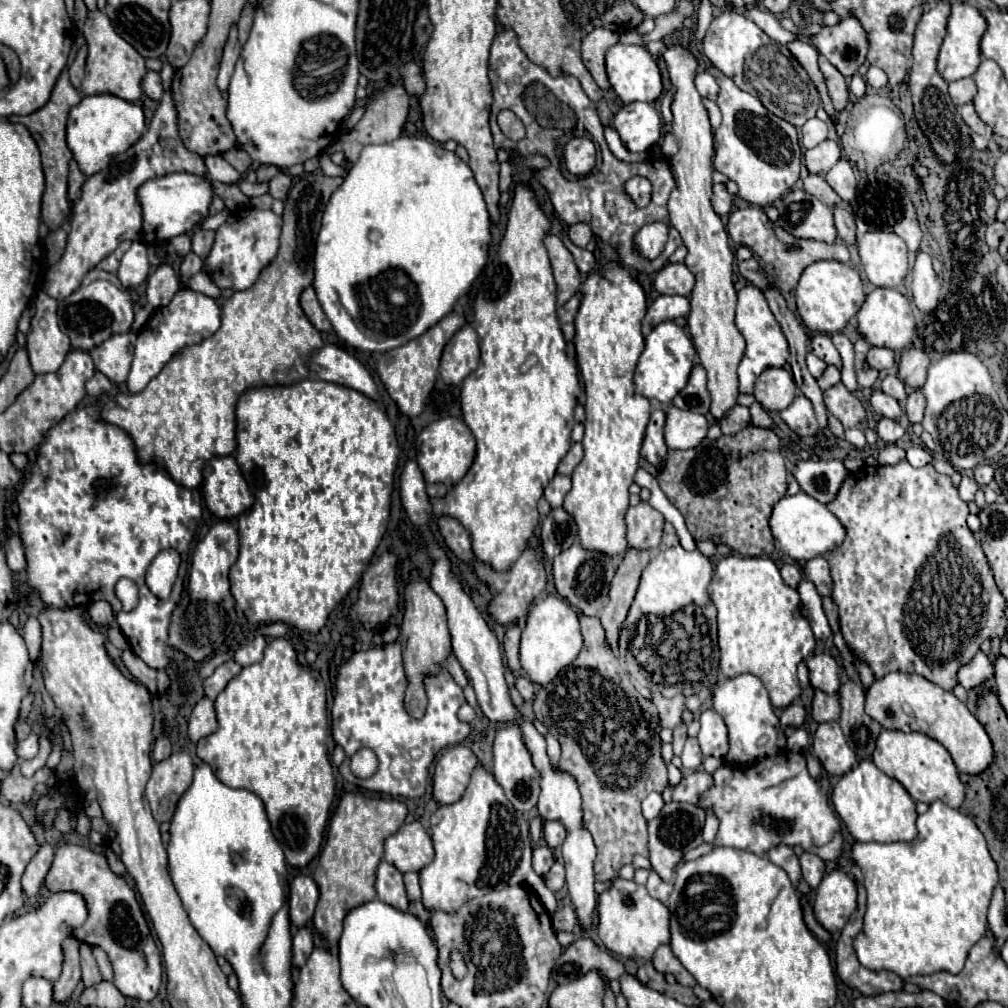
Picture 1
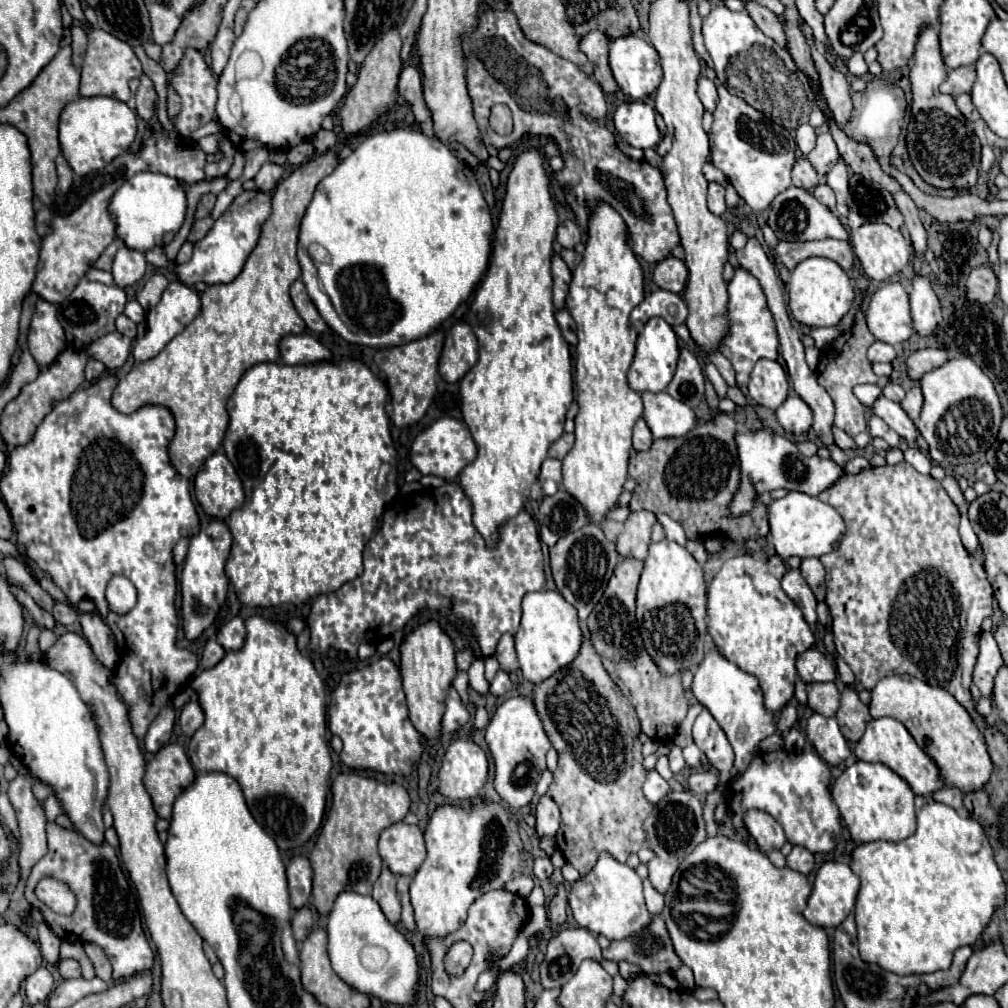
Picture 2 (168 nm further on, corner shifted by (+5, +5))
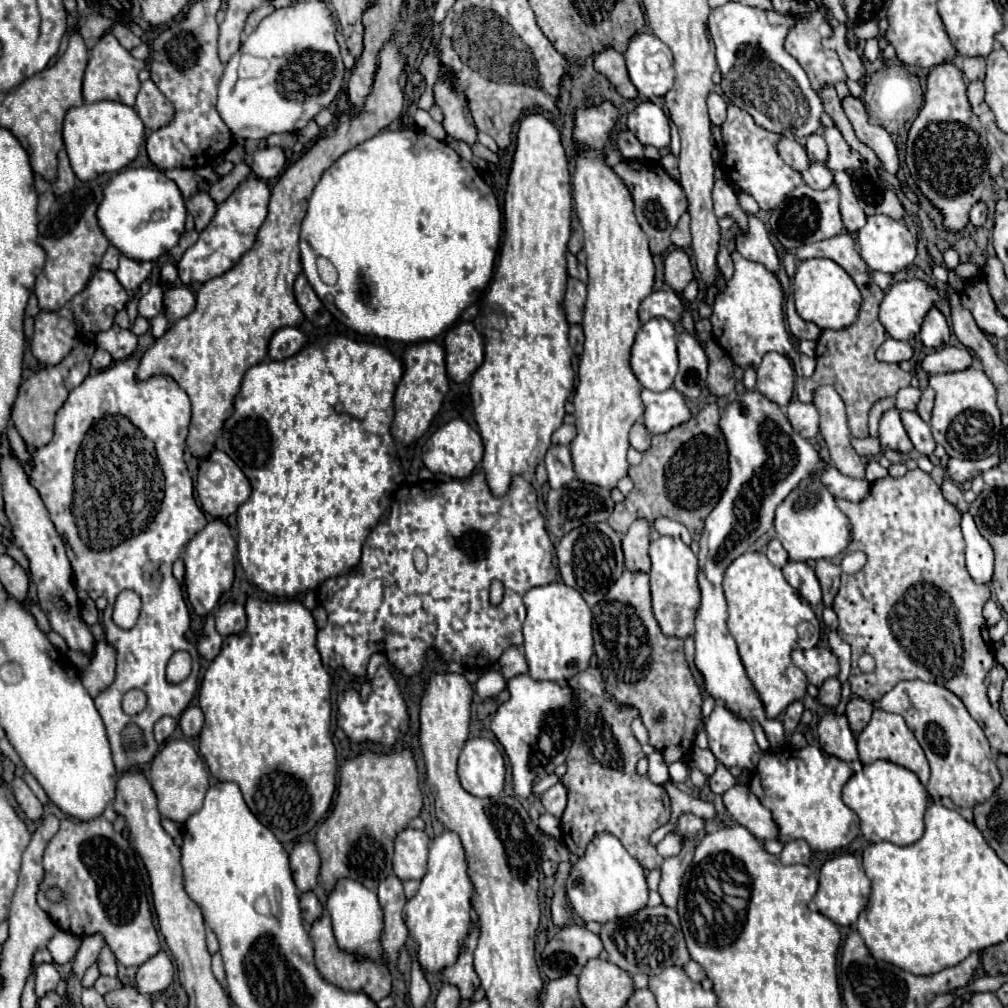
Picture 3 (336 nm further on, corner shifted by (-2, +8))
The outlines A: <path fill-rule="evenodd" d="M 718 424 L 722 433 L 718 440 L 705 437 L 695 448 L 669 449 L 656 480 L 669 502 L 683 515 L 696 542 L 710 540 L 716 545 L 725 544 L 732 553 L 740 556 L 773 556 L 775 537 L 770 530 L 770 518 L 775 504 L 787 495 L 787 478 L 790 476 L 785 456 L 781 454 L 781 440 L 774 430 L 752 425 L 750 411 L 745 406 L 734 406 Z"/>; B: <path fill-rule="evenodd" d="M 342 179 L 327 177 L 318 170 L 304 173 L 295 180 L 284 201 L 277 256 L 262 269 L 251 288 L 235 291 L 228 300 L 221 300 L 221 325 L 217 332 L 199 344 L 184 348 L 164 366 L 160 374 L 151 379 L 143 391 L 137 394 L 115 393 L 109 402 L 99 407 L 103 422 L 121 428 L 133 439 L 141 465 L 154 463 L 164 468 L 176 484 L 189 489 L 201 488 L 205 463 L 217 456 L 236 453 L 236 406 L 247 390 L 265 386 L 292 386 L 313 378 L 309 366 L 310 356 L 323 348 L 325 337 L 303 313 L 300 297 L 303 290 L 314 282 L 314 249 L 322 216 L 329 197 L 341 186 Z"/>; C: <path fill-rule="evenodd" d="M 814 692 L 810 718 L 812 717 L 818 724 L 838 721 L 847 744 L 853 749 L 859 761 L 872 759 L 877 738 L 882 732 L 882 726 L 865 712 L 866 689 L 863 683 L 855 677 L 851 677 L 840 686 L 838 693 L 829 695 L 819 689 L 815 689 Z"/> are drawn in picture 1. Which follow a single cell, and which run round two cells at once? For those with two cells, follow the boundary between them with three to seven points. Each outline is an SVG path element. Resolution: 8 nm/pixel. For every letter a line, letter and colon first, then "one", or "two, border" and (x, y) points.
A: two, border (751, 425), (742, 427), (732, 435), (722, 435)
B: one
C: two, border (838, 693), (840, 707), (839, 720)

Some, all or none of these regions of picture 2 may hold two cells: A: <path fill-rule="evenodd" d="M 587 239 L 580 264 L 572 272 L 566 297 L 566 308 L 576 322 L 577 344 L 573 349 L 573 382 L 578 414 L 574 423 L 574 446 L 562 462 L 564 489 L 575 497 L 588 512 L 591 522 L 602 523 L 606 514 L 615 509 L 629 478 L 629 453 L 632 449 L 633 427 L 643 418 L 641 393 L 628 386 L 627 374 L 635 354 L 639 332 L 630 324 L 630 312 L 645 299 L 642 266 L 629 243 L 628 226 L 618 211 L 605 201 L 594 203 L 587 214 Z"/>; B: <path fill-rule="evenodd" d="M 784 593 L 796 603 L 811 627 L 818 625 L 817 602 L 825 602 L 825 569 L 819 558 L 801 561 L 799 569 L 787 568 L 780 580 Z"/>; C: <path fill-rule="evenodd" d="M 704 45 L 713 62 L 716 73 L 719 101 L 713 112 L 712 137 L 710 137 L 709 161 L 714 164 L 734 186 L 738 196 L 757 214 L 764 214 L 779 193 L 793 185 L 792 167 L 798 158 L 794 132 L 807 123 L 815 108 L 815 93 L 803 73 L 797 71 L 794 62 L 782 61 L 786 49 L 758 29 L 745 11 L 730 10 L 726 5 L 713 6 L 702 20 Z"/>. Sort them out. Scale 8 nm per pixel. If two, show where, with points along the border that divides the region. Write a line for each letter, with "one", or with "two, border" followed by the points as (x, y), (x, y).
A: one
B: two, border (799, 569), (801, 576), (807, 582), (817, 601)
C: two, border (718, 85), (723, 85), (732, 94), (739, 96), (767, 118), (793, 133)

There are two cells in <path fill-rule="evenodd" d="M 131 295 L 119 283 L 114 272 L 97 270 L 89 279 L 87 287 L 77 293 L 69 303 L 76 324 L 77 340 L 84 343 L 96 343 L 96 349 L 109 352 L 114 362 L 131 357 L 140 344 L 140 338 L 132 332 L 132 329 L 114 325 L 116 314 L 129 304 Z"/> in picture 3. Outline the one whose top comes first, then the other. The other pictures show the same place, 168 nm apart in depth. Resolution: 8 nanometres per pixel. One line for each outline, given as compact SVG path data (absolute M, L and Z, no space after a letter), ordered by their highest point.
M103 269L97 270L97 272L93 274L93 277L89 279L87 287L77 293L69 303L76 324L77 340L84 343L96 343L96 336L99 335L99 332L111 329L114 325L116 314L129 304L131 295L132 294L127 293L122 284L119 283L114 272Z
M117 325L99 332L96 336L96 349L109 352L114 362L131 357L139 344L140 338L132 332L132 329L124 329Z

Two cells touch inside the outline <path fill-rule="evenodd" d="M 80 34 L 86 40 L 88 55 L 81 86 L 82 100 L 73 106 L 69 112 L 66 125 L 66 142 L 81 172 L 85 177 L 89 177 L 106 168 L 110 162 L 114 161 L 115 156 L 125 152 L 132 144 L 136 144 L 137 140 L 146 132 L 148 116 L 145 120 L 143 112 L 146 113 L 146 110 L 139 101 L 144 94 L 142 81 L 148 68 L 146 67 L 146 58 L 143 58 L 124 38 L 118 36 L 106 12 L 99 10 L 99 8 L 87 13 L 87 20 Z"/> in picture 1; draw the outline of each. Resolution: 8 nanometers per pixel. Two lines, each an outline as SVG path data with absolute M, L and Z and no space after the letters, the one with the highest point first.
M99 8L87 13L87 20L80 34L84 36L85 45L88 47L81 94L113 94L129 102L138 103L144 94L143 77L148 72L146 58L143 58L124 38L118 36L106 12Z
M82 94L81 102L73 106L69 112L66 125L66 142L73 154L73 159L77 162L85 177L100 172L110 162L114 161L115 156L125 152L132 144L136 144L137 140L146 132L148 116L145 120L143 112L146 113L146 110L139 102L129 102L113 94Z

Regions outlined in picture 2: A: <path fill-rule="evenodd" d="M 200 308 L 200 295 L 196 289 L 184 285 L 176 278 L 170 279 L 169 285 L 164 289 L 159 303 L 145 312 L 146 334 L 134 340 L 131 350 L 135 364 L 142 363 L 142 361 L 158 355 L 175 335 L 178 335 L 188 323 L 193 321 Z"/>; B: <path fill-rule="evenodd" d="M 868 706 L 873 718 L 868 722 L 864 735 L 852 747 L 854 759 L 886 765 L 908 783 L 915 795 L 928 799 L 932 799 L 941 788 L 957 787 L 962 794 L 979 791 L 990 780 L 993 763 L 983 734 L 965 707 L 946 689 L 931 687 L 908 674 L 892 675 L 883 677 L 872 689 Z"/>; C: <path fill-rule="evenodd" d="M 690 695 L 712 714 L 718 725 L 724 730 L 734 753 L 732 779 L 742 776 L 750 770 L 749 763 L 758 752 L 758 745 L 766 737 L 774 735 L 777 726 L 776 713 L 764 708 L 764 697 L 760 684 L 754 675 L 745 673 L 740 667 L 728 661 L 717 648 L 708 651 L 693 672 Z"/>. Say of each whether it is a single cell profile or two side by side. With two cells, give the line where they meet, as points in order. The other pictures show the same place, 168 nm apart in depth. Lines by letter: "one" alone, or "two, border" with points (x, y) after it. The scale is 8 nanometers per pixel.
A: one
B: two, border (873, 718), (880, 716), (892, 716), (895, 718), (935, 764), (943, 787)
C: one

